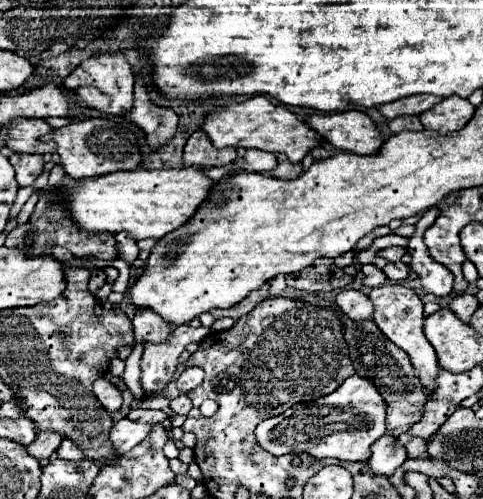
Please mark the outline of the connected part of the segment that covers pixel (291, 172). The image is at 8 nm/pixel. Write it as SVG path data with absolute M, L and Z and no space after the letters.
M278 153L276 159L278 159L278 165L268 173L270 177L276 177L276 179L296 179L302 173L302 165L300 163L298 165L288 163L286 155L280 155Z

